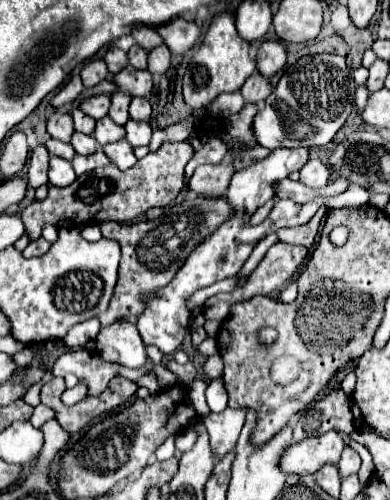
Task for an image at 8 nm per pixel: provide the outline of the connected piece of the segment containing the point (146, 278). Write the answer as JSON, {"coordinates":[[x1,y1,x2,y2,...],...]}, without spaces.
{"coordinates":[[185,198,183,202,163,208,163,214,155,220,121,224,121,222,99,222,101,234,113,238,121,246,121,266,115,294,111,298,109,310,99,314,101,326,109,326,123,316,139,316,143,312,143,296,155,292,171,282,177,270,183,266,195,244,199,244,207,234,213,234,221,222,231,216,231,206,225,198]]}

